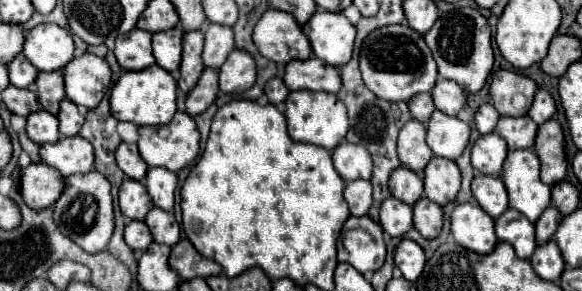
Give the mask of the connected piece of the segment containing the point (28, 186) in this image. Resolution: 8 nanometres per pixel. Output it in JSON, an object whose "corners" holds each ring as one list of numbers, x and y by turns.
{"corners":[[31,163,21,169,21,195,33,209,53,207,63,191,63,175,45,163]]}

